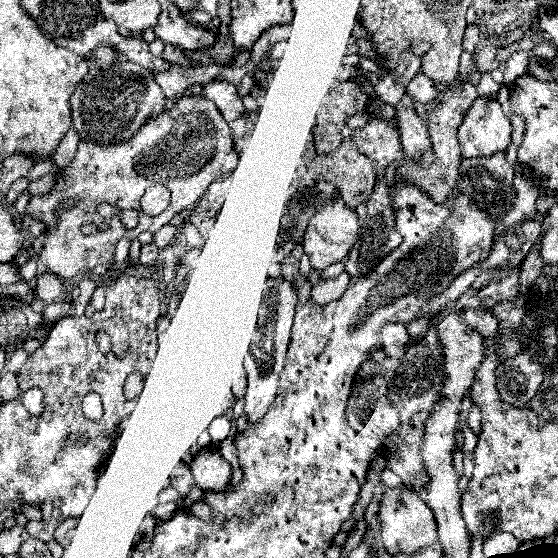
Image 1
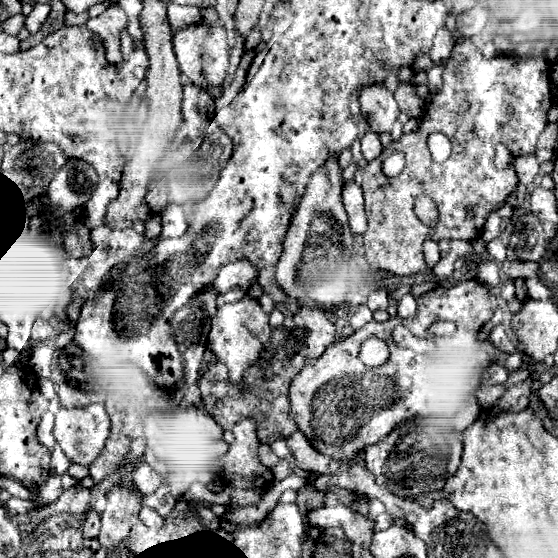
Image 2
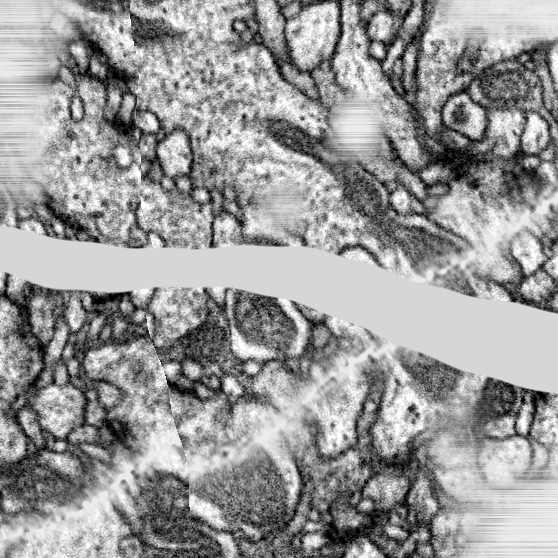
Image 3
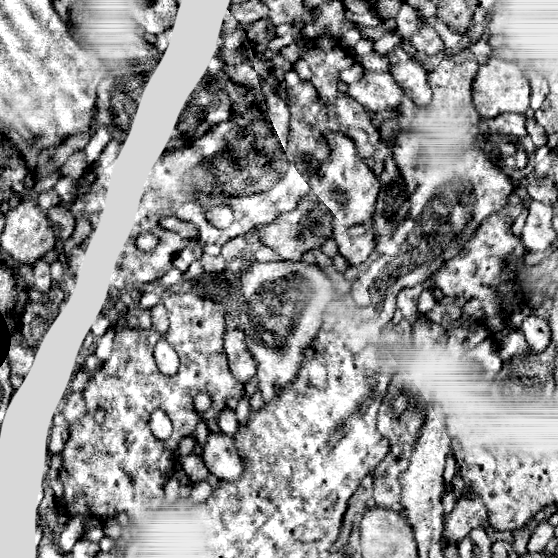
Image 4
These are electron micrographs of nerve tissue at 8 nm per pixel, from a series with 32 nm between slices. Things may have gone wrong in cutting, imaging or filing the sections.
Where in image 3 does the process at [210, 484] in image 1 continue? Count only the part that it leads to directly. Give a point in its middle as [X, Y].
[174, 156]

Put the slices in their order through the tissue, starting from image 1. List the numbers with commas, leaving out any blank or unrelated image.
1, 2, 4, 3

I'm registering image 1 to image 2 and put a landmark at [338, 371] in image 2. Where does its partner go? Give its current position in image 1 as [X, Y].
[190, 180]

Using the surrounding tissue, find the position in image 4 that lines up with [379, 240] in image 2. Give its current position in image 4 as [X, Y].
[211, 326]

